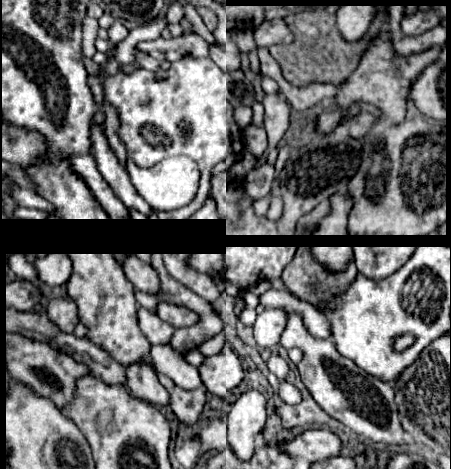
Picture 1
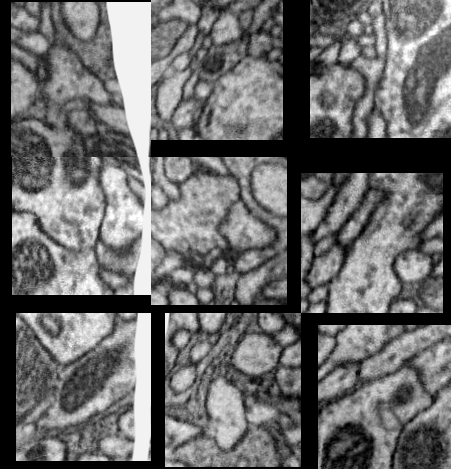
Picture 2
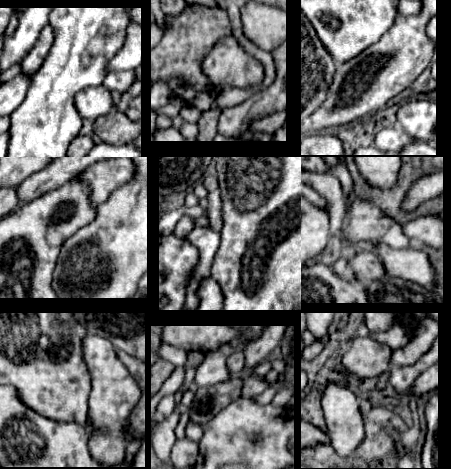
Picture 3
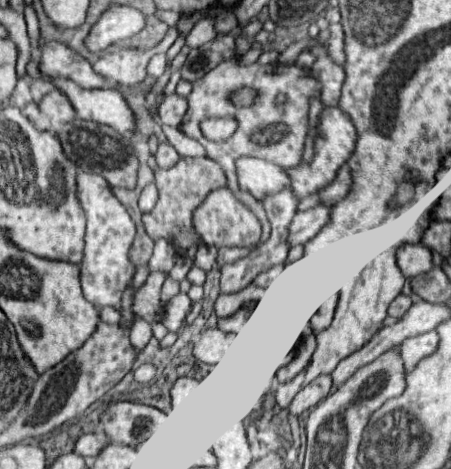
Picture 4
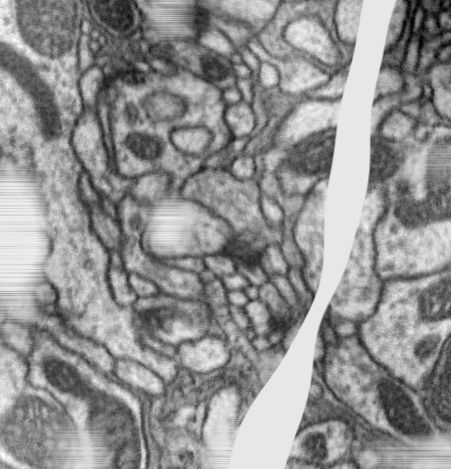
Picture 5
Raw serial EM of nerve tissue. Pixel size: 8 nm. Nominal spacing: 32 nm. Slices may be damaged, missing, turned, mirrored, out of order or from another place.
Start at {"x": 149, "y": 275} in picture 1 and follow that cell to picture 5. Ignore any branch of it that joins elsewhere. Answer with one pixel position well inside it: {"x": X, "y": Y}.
{"x": 107, "y": 230}

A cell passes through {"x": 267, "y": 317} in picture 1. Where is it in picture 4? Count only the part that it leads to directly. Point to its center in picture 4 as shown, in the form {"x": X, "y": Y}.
{"x": 176, "y": 310}

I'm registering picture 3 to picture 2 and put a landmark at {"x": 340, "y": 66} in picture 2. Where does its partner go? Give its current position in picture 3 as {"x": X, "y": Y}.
{"x": 176, "y": 238}

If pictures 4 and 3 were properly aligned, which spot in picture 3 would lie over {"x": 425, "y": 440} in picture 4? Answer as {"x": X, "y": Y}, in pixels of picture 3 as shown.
{"x": 117, "y": 266}

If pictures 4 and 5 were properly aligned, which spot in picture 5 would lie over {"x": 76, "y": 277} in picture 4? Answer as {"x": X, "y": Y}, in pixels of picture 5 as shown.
{"x": 383, "y": 293}

